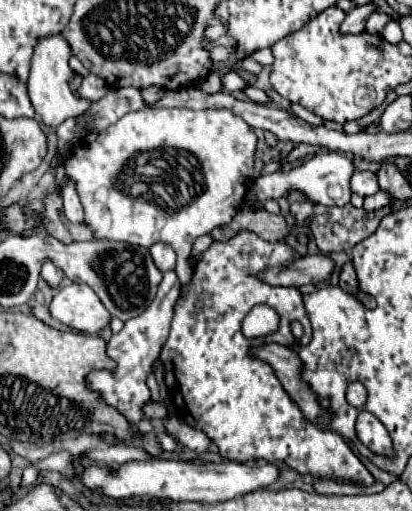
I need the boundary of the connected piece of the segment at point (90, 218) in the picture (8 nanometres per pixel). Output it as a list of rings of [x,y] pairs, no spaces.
[[[145,107],[141,111],[131,111],[125,117],[121,117],[115,125],[109,125],[107,129],[99,131],[93,141],[89,139],[89,135],[85,139],[81,139],[75,147],[73,153],[57,167],[55,171],[55,181],[59,187],[63,187],[67,183],[67,179],[71,179],[75,183],[77,195],[85,207],[85,225],[91,227],[93,237],[95,239],[107,239],[107,241],[125,241],[125,243],[133,243],[133,245],[141,245],[141,247],[151,247],[157,241],[169,243],[175,253],[177,253],[177,275],[179,281],[183,283],[183,287],[189,285],[193,269],[189,265],[189,251],[193,241],[199,235],[207,235],[211,233],[215,227],[227,225],[227,221],[231,221],[239,209],[239,205],[245,199],[245,193],[253,181],[253,165],[255,165],[255,153],[257,153],[257,135],[253,131],[253,127],[249,127],[243,117],[235,115],[231,109],[201,109],[201,111],[193,111],[193,109],[167,109],[167,107]]]

